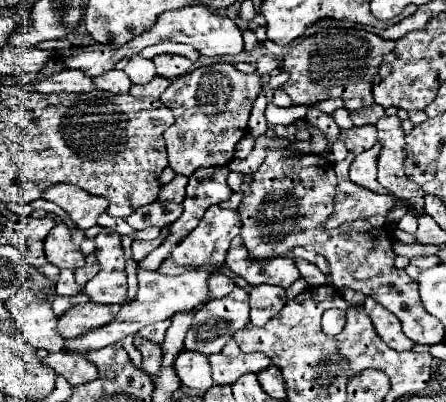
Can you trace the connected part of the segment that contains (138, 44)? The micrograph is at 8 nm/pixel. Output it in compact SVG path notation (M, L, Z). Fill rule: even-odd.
M187 6L187 8L179 8L179 10L173 10L173 12L159 16L157 24L149 32L143 32L143 34L135 36L135 40L127 42L127 52L123 52L123 56L139 54L139 50L143 50L145 46L157 44L157 42L163 42L163 40L191 44L197 52L201 52L203 56L211 56L211 58L233 56L233 54L239 54L243 50L241 30L231 18L211 14L211 12L207 12L205 6Z

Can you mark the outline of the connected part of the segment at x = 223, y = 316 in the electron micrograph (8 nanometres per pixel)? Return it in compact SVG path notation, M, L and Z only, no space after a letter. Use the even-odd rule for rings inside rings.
M235 286L231 294L223 298L213 298L203 308L199 308L199 312L195 312L193 324L185 336L185 348L201 354L217 354L233 338L233 334L243 330L249 322L249 296L243 288Z

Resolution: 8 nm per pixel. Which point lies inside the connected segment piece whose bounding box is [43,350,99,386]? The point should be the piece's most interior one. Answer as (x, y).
(77, 369)

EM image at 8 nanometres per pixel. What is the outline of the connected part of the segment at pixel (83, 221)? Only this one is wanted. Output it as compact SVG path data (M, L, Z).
M55 184L43 194L43 198L59 204L81 230L95 226L97 218L107 210L107 200L93 196L73 184Z

